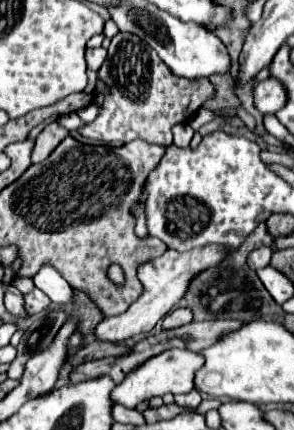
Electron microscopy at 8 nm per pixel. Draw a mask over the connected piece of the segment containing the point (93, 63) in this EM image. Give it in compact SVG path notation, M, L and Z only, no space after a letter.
M91 48L89 52L85 52L87 68L89 68L89 70L95 70L95 72L97 72L97 70L101 68L101 64L103 64L105 56L107 56L107 50L105 50L105 48Z

